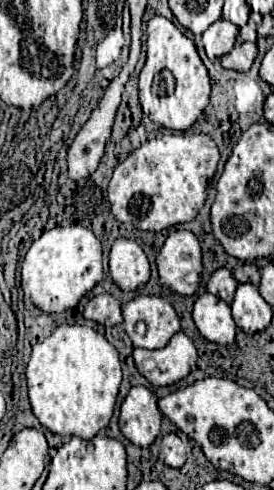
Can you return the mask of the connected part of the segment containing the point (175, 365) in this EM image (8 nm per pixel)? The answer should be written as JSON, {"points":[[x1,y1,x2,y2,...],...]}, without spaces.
{"points":[[175,333,163,349,147,351,135,349,133,359,137,371,155,387,177,383,185,379,191,367,197,363,197,349,193,341,183,333]]}

